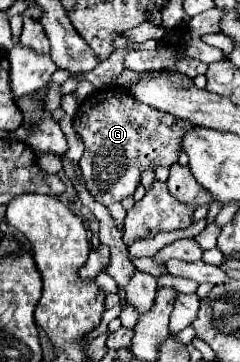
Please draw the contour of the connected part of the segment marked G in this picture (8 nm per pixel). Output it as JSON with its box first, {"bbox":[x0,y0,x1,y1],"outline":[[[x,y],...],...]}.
{"bbox":[74,87,194,227],"outline":[[[118,87],[96,89],[90,99],[80,103],[74,115],[74,131],[86,145],[86,151],[80,159],[80,171],[86,189],[96,201],[108,207],[118,227],[122,227],[126,215],[120,201],[136,191],[146,169],[154,171],[160,165],[170,167],[178,161],[182,139],[190,129],[194,129],[190,121],[146,107],[144,103],[130,99],[130,95],[122,95]]]}

